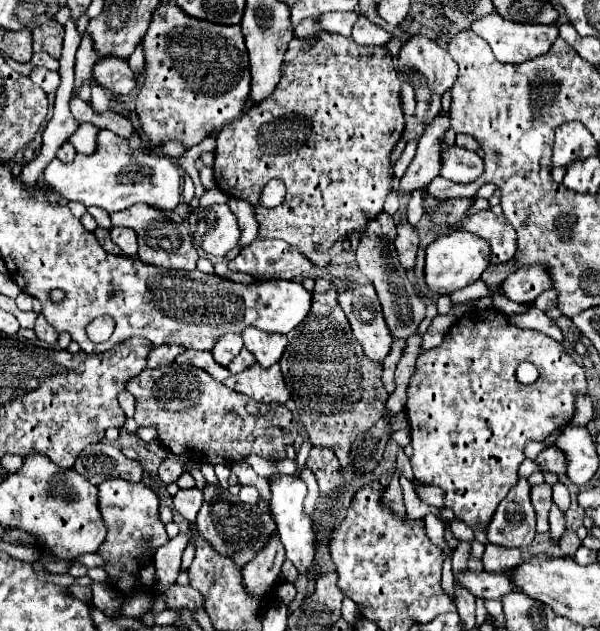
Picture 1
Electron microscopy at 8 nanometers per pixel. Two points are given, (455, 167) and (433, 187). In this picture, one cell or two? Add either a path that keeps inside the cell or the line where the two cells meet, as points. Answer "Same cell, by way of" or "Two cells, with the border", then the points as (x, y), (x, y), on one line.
Two cells, with the border (439, 175), (443, 178), (449, 179), (450, 181), (454, 181), (454, 183), (457, 184), (471, 184), (472, 181), (479, 179)

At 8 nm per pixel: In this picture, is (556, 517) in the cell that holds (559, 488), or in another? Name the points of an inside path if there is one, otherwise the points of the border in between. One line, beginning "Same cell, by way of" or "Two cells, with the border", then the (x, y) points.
Two cells, with the border (553, 503), (556, 504), (560, 508), (560, 511), (562, 511), (562, 513), (565, 514)

